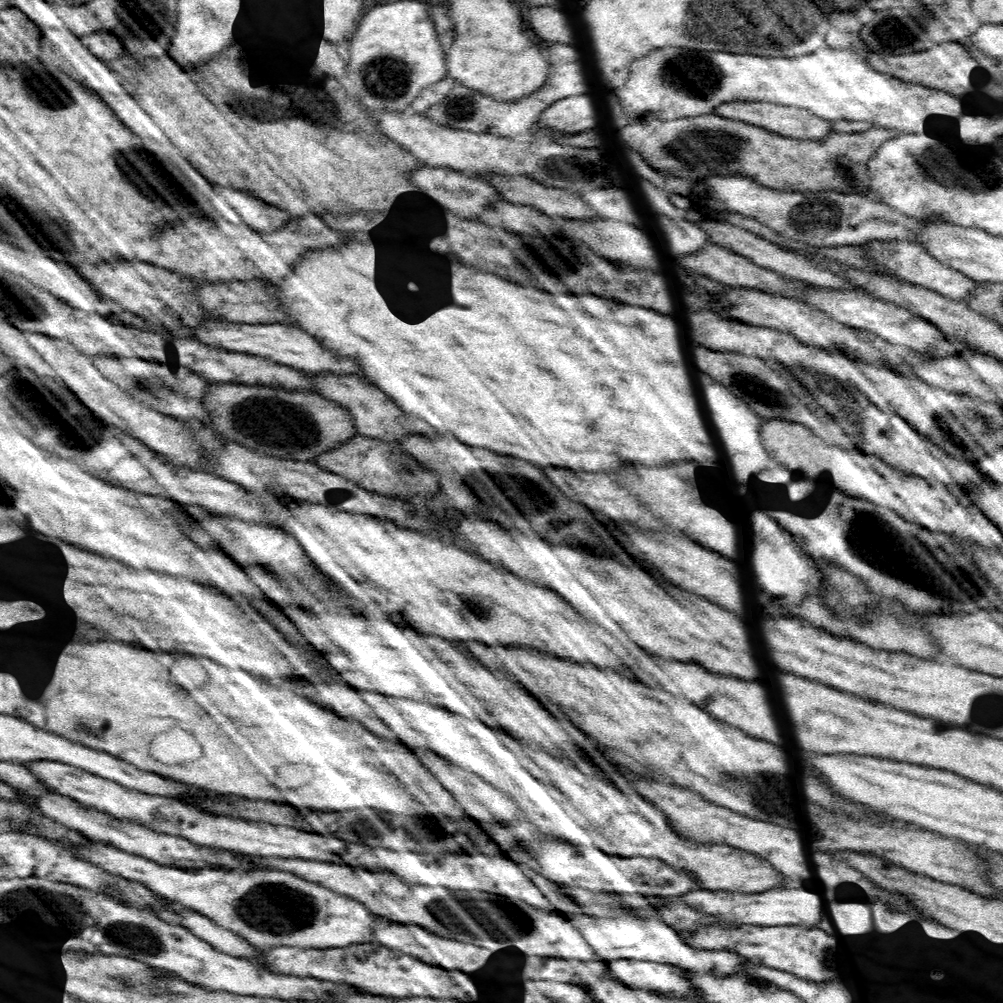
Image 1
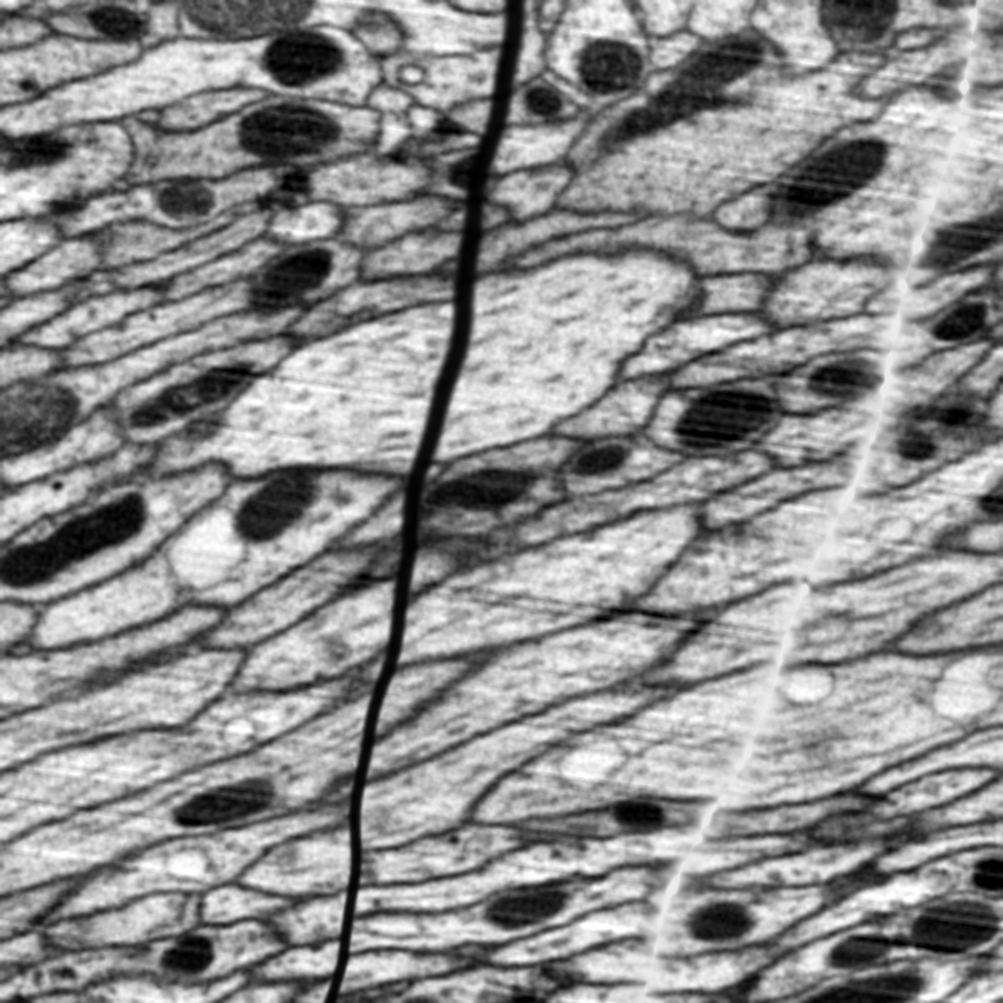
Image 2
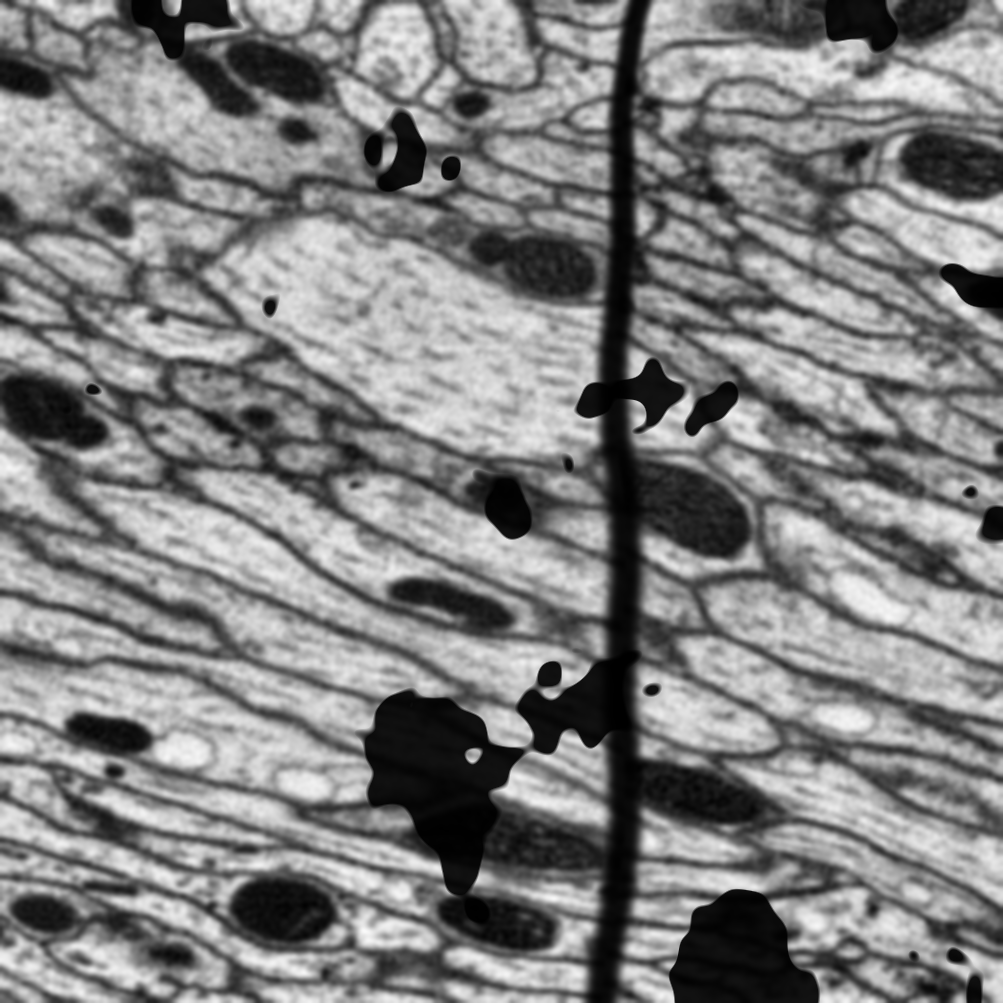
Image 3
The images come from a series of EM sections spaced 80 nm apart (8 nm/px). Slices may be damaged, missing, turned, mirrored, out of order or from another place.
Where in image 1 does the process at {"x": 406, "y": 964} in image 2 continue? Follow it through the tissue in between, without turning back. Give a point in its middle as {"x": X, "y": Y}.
{"x": 649, "y": 976}

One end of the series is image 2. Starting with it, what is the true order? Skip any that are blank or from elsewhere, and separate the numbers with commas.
2, 1, 3

